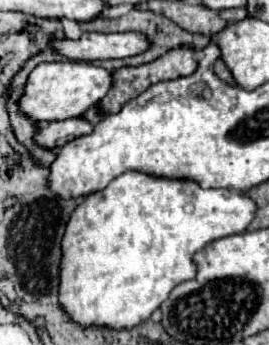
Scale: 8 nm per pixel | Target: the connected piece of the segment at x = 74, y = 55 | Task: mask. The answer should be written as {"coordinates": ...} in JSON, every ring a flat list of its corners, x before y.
{"coordinates":[[85,32,79,40,55,40,51,46,71,60,111,60,111,58,129,58,143,54,153,46,145,34,137,32]]}

